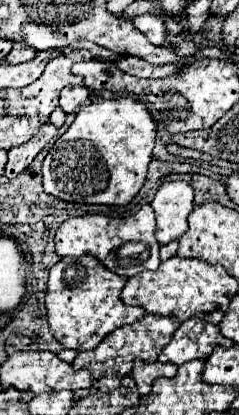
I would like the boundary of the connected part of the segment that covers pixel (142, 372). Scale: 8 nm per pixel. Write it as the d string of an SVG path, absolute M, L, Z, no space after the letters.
M135 360L133 362L133 372L131 378L137 384L137 392L139 394L149 394L151 392L151 384L161 378L161 376L175 376L177 366L175 364L161 364L161 362L143 362L143 360Z

